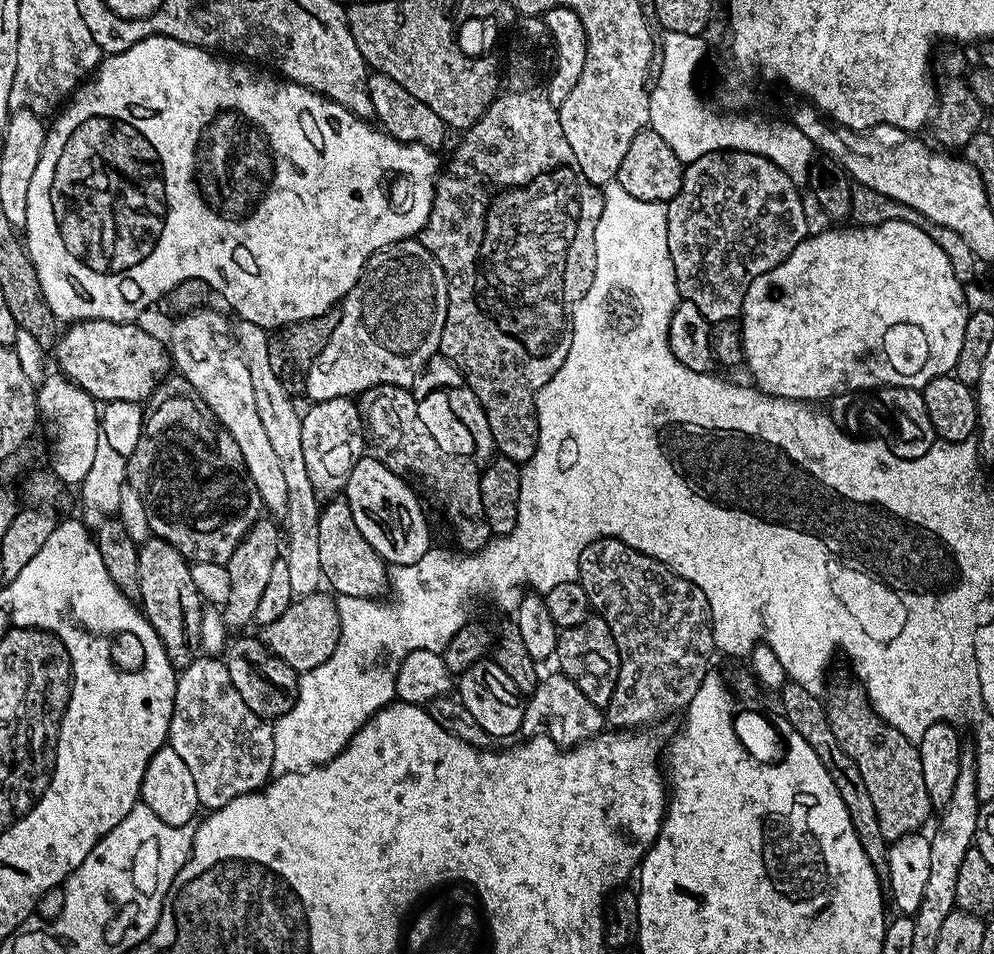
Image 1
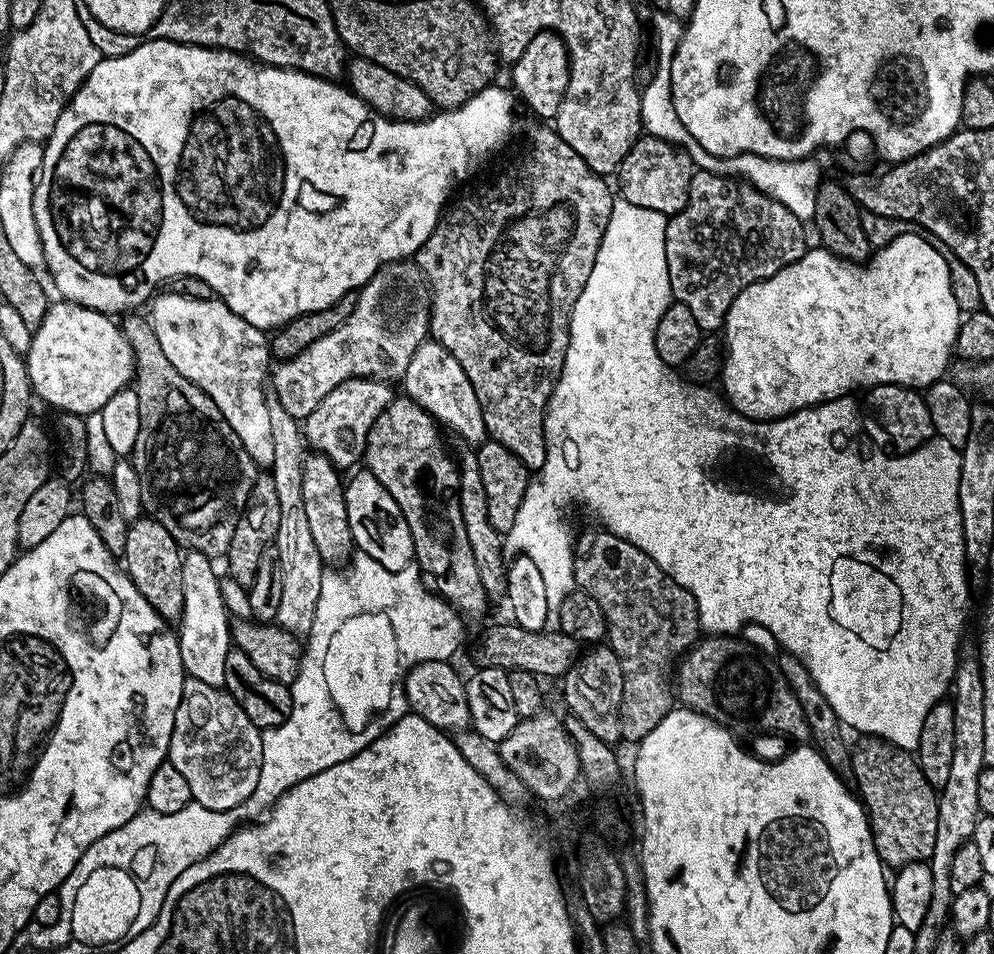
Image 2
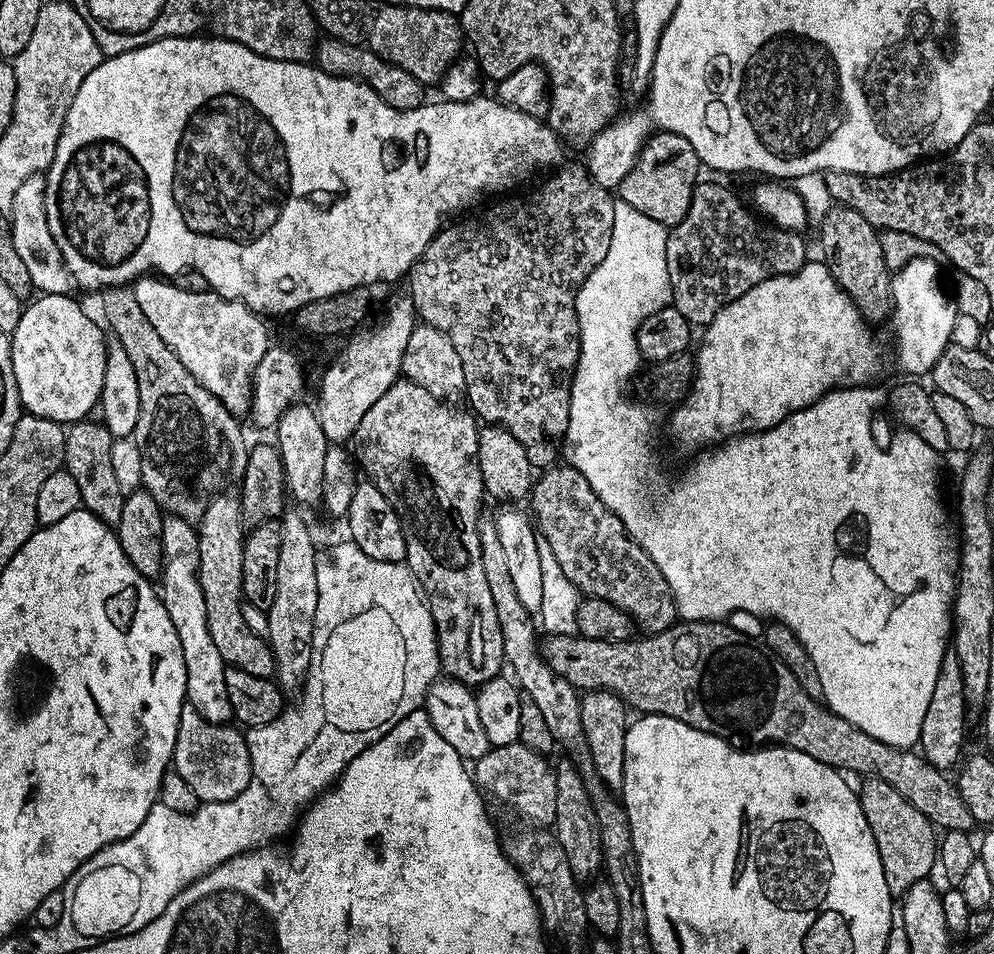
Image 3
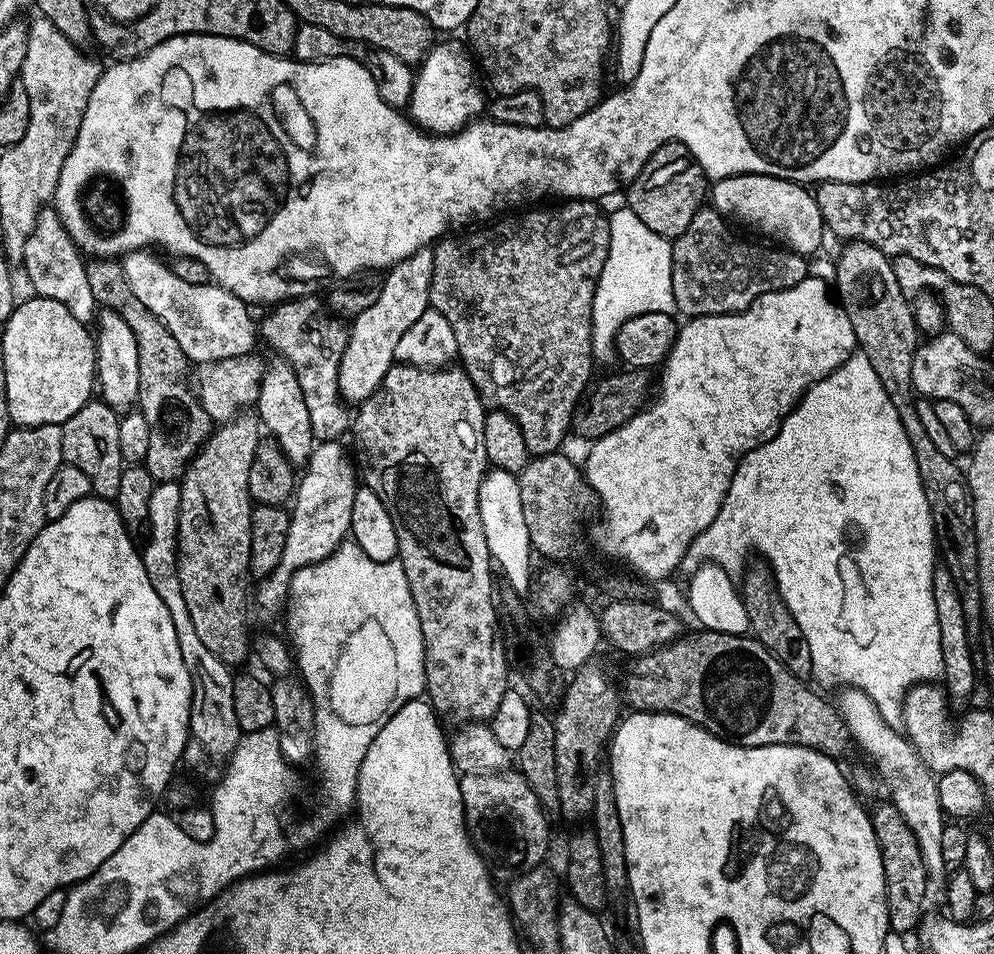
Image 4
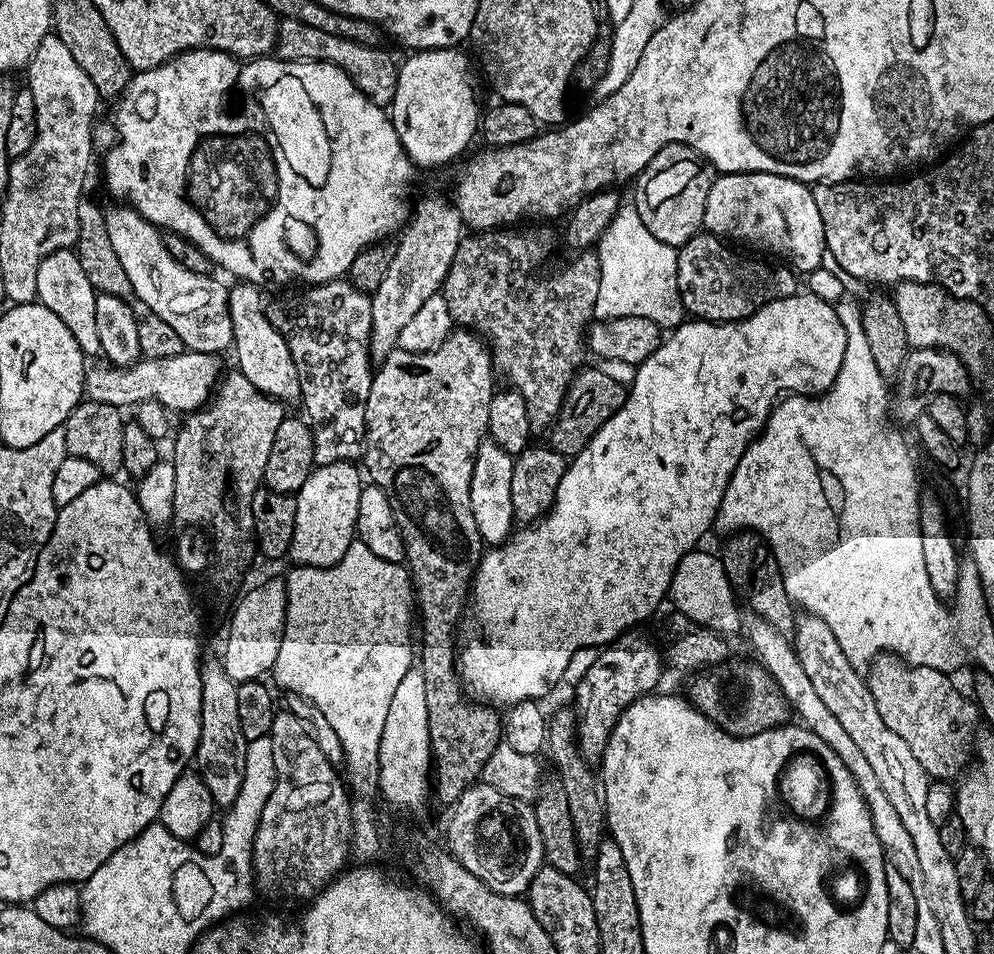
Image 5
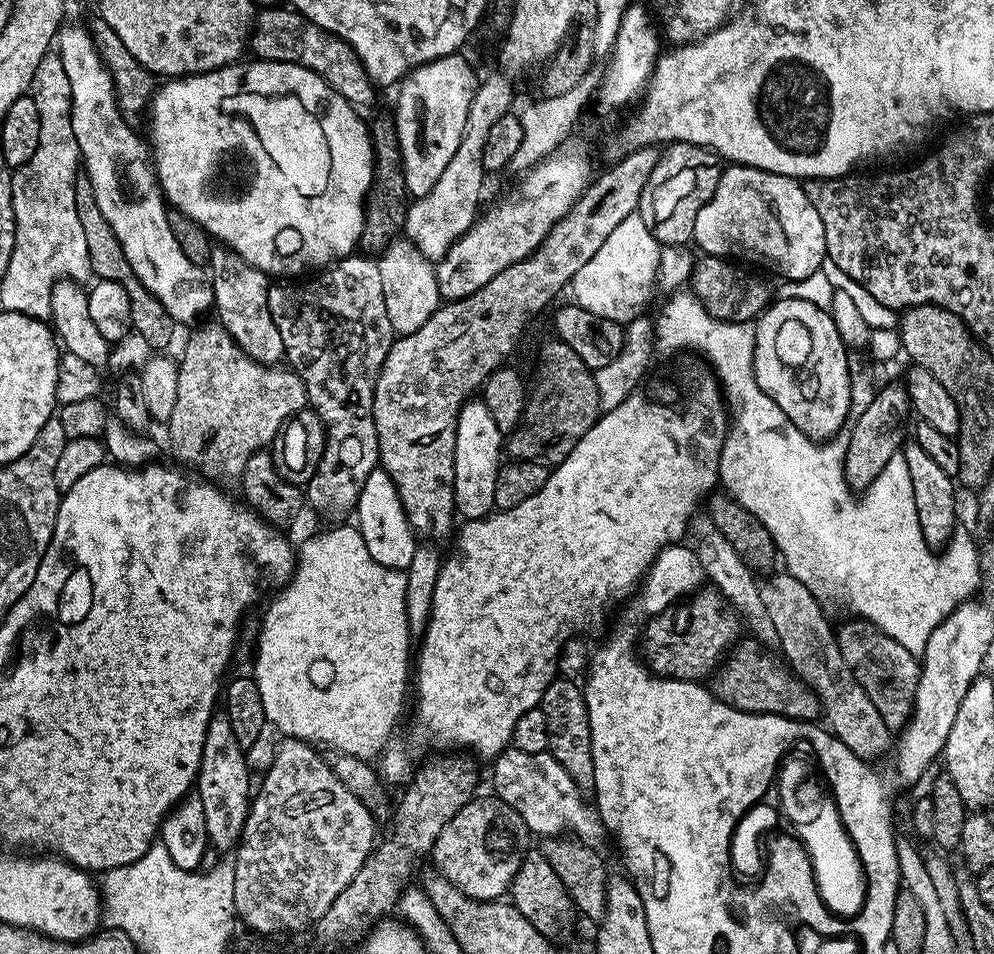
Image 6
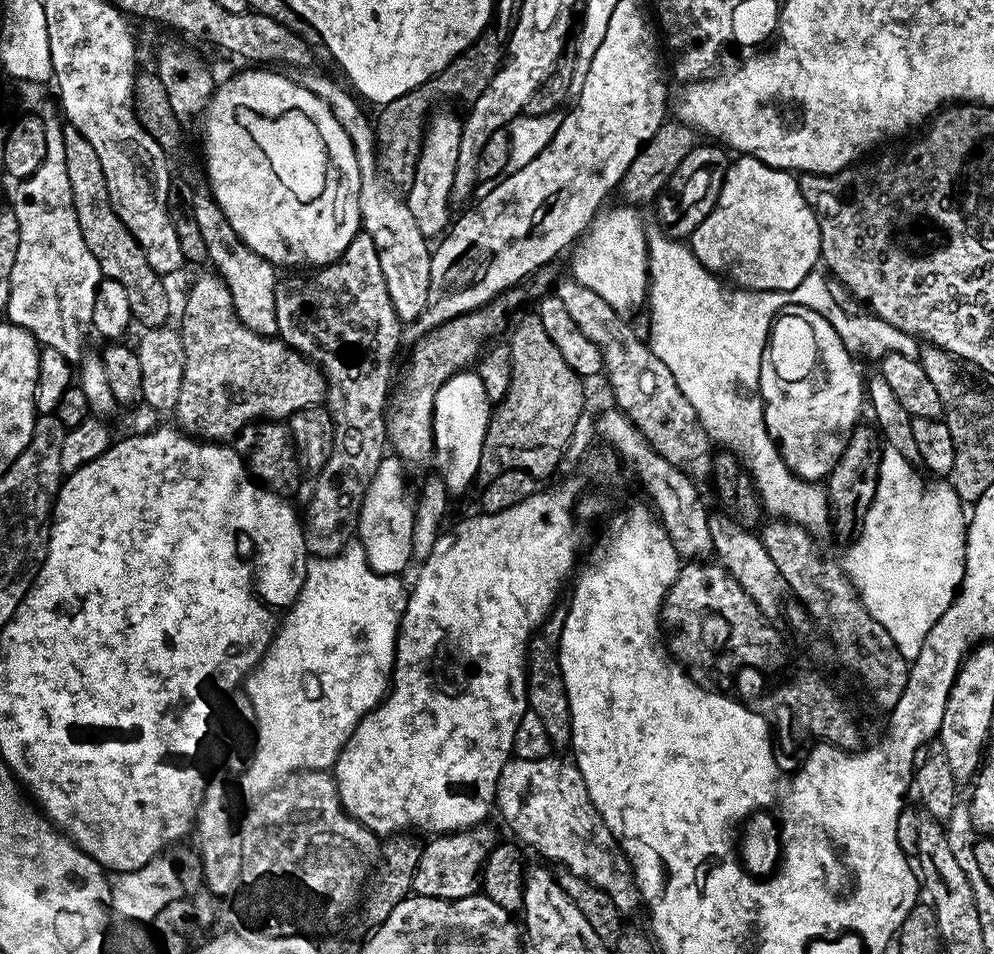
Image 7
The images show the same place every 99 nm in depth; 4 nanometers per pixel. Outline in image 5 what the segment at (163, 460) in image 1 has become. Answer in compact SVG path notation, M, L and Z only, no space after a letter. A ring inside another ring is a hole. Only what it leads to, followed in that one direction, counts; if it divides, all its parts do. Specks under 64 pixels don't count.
M82 198L78 202L78 238L74 245L74 251L78 262L82 262L82 271L86 278L90 278L90 286L96 288L99 295L114 294L121 296L134 310L134 318L138 322L138 346L140 355L144 358L170 358L174 354L185 351L182 338L174 334L174 326L166 326L142 298L134 295L134 286L130 286L130 277L126 270L122 270L122 261L118 259L118 254L114 251L114 245L110 242L110 234L106 234L106 222L104 221L105 209L99 208L94 201L89 198Z

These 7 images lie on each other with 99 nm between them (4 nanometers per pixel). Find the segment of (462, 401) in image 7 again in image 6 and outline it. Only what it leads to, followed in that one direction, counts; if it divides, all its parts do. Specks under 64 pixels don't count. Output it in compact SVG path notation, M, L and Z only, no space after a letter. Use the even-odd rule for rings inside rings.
M469 399L460 409L460 417L456 419L454 448L454 502L459 515L465 521L481 520L492 515L496 508L496 487L502 467L502 433L494 418L490 418L490 410L483 399Z

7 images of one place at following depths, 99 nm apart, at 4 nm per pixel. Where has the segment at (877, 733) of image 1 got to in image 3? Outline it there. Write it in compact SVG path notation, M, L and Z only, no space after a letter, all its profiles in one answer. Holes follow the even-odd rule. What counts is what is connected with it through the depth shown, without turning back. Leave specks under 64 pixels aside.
M865 779L858 788L860 805L866 814L866 822L874 834L878 846L878 858L882 858L882 870L886 886L893 898L903 898L914 882L927 880L938 864L938 832L926 814L915 809L911 802L885 780Z

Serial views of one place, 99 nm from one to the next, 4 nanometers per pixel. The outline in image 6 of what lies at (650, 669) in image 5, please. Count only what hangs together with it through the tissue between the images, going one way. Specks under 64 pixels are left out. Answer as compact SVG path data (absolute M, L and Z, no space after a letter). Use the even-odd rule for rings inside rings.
M697 591L691 598L667 608L665 612L655 613L649 619L652 621L642 628L638 648L644 663L655 676L666 680L703 681L715 673L729 649L741 639L742 621L736 609L721 592L704 591Z

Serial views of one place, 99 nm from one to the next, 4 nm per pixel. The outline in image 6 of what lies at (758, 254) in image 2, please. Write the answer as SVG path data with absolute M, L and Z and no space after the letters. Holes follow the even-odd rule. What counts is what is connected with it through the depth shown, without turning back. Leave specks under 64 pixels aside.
M701 255L695 261L690 277L690 291L702 302L702 306L716 320L731 324L747 324L755 321L760 313L773 303L774 295L760 276L739 268L739 263L722 256Z

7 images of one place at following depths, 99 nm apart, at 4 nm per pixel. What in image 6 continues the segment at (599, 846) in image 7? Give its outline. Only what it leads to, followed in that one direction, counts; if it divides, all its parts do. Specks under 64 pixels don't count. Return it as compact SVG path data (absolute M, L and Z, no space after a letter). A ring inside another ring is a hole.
M511 746L496 757L492 768L492 784L495 795L499 796L506 806L518 810L522 822L526 822L529 833L540 835L540 838L567 834L581 844L599 845L599 840L606 836L606 829L600 821L600 813L586 801L585 793L558 766L558 762L549 751L538 754L526 754Z

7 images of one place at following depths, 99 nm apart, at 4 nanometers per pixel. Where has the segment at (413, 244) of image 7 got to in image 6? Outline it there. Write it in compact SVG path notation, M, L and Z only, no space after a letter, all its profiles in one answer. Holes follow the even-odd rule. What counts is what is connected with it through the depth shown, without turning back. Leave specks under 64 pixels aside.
M397 238L379 253L380 277L386 298L386 310L390 314L393 333L408 336L426 326L426 322L442 307L442 297L436 281L436 269L425 260L412 241Z

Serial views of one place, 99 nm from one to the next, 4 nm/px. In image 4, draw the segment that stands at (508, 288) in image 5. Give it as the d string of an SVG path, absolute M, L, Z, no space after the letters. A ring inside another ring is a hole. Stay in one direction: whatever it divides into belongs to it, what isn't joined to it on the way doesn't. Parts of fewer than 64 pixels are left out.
M565 200L557 203L557 205L557 208L536 206L533 207L536 208L533 212L524 212L521 216L505 215L500 218L505 218L505 220L497 219L487 226L477 227L480 228L477 232L468 232L465 236L449 235L435 245L432 254L434 270L432 271L430 294L428 295L429 305L438 314L442 314L442 318L446 318L446 322L450 322L450 327L454 329L454 339L458 341L456 354L459 363L462 365L464 373L474 382L480 399L489 409L510 414L514 418L514 422L518 422L518 426L522 430L522 438L526 438L529 457L545 456L551 452L561 451L562 445L560 443L567 436L570 436L572 417L575 416L577 407L593 379L592 303L596 293L596 283L602 274L602 266L606 266L606 255L604 254L610 250L609 217L606 212L604 216L603 210L600 209L601 205L597 201Z

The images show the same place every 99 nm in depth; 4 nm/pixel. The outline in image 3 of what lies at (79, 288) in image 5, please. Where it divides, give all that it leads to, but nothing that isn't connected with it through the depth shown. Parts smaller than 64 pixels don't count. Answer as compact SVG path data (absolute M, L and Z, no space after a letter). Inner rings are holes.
M43 175L26 178L26 182L18 186L10 219L14 246L30 274L33 289L40 294L69 295L73 291L74 281L62 258L62 250L58 250L58 242L54 242L54 234L50 234L50 222L46 222L46 179Z

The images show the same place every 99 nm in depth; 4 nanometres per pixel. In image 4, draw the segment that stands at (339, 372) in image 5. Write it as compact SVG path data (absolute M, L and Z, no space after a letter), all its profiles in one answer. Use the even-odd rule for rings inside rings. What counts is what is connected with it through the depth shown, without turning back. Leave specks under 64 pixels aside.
M316 294L283 300L265 312L268 313L258 320L259 339L263 343L265 340L276 351L275 355L298 374L298 386L302 386L302 398L306 398L313 437L317 441L339 441L350 428L350 408L338 386L338 370L346 350L349 325L341 317L332 315L325 301Z

